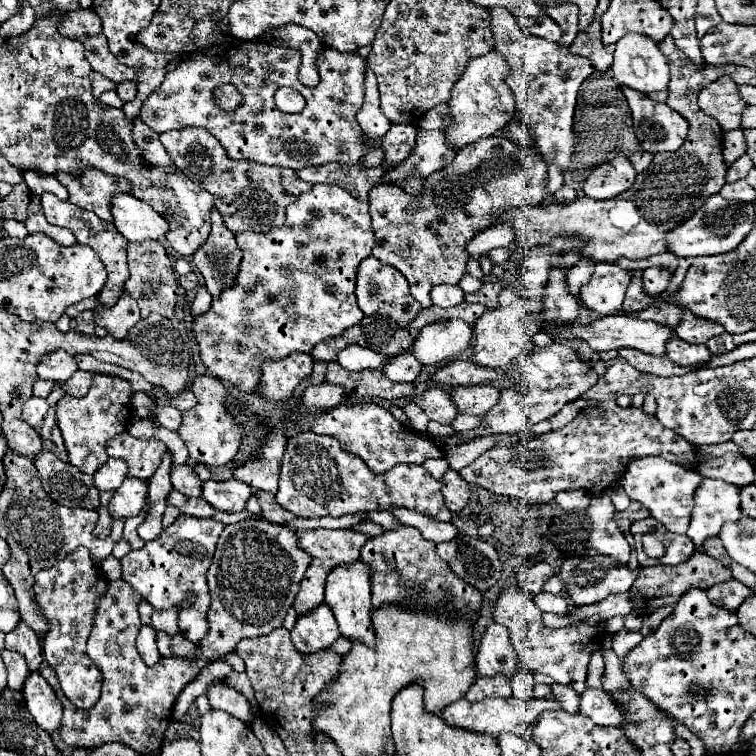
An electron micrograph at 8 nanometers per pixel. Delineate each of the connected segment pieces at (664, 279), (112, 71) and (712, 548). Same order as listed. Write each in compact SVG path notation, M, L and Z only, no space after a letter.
M654 266L654 268L644 270L642 284L644 284L644 290L650 296L656 296L656 294L660 294L660 292L666 290L670 278L672 278L672 270L668 266Z
M92 8L66 12L64 22L60 22L60 34L84 44L86 60L94 72L100 72L104 78L110 78L116 84L136 80L136 68L118 64L110 54L108 42L102 34L102 22Z
M718 536L714 538L708 538L708 542L704 542L704 550L700 550L702 554L708 554L708 556L714 556L716 560L722 560L726 566L728 566L728 554L720 542Z

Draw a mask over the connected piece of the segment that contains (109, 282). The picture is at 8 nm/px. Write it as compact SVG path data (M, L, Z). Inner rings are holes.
M42 194L42 212L44 212L44 216L46 216L46 220L50 224L56 224L56 226L62 226L62 228L72 230L72 234L76 236L76 240L80 244L90 246L100 256L102 264L106 266L108 278L106 278L106 284L104 284L102 292L96 296L96 302L102 308L114 306L118 302L120 294L124 292L124 282L128 280L128 264L126 264L126 244L128 242L126 242L126 238L114 228L112 222L104 222L96 214L92 214L92 212L80 210L78 206L74 206L70 202L62 202L54 194Z

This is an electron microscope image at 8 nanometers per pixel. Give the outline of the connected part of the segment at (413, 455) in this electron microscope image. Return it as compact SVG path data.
M374 402L342 404L342 406L336 406L336 408L330 408L326 412L320 412L320 414L314 416L312 432L336 438L346 452L362 458L374 474L388 472L392 466L402 464L402 462L422 464L428 458L444 458L446 456L444 450L440 446L436 446L434 440L418 436L408 426L400 424L390 414L390 410L386 410L384 406L374 404Z

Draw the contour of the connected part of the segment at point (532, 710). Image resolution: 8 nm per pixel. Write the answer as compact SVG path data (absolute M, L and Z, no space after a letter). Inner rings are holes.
M514 696L510 698L484 698L480 702L468 702L466 698L460 698L458 702L448 704L442 710L442 718L448 726L454 728L464 728L470 732L480 732L480 734L488 734L488 736L498 737L500 732L514 732L520 734L526 740L532 740L532 726L536 718L544 712L544 706L548 706L548 710L560 710L560 704L556 700L532 698L532 700L516 700Z

